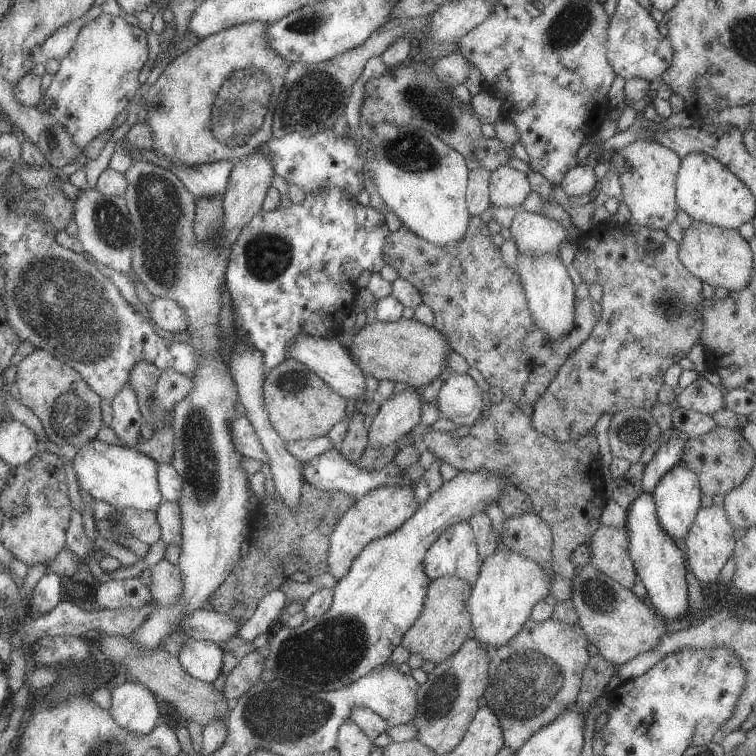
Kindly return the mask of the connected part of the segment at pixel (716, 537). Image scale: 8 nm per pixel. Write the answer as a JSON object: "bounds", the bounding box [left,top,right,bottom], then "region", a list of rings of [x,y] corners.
{"bounds":[680,504,736,582],"region":[[[714,504],[700,507],[688,528],[687,534],[680,542],[687,560],[687,568],[694,574],[695,578],[699,578],[703,582],[715,580],[715,576],[719,574],[725,561],[734,553],[736,537],[733,535],[733,529],[723,507]]]}

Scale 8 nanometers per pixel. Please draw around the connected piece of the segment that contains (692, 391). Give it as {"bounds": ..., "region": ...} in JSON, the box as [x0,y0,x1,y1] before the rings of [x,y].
{"bounds":[675,378,723,415],"region":[[[697,378],[691,385],[685,387],[679,396],[675,397],[679,407],[694,410],[704,415],[712,415],[715,411],[723,409],[723,387],[716,388],[703,378]]]}

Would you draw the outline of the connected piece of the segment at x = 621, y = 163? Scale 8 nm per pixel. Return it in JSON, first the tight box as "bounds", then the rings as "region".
{"bounds":[609,138,681,230],"region":[[[640,138],[618,151],[611,151],[609,158],[611,169],[618,176],[621,199],[630,212],[630,218],[639,226],[664,230],[677,214],[675,179],[681,157],[655,140]]]}

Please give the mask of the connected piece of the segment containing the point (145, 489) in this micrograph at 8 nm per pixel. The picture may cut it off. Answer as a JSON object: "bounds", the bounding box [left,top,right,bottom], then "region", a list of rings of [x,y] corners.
{"bounds":[72,439,163,512],"region":[[[91,439],[76,449],[72,468],[78,488],[90,494],[93,500],[107,502],[115,511],[127,507],[155,512],[163,501],[157,482],[156,462],[135,449]]]}

